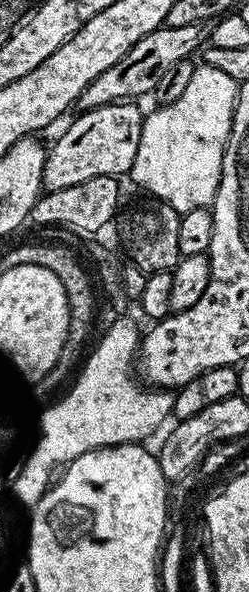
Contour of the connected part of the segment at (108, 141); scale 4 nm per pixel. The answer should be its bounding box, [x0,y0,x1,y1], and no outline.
[44,101,146,190]

